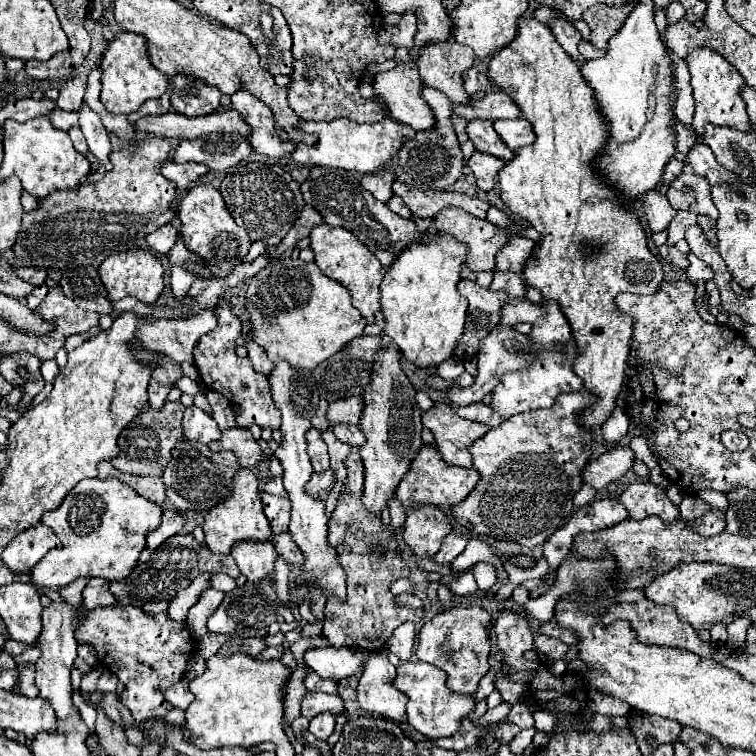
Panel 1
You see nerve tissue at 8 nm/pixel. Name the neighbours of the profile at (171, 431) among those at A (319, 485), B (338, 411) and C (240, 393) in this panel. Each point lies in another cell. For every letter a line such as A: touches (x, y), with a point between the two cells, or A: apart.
A: apart
B: apart
C: apart

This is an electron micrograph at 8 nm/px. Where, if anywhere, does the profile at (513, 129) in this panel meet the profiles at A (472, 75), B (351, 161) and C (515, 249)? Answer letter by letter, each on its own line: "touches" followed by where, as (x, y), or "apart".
A: apart
B: apart
C: apart

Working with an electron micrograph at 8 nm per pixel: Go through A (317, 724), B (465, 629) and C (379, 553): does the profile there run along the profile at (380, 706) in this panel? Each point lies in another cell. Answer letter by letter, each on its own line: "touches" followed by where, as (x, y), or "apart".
A: apart
B: apart
C: touches (378, 650)

